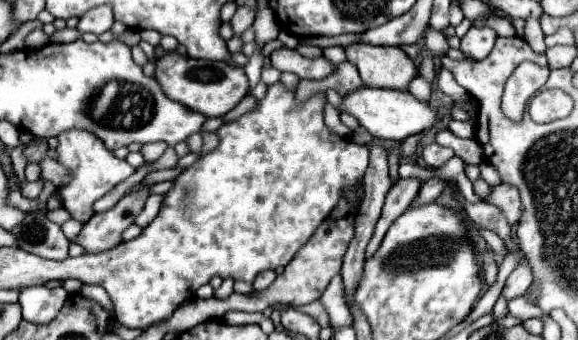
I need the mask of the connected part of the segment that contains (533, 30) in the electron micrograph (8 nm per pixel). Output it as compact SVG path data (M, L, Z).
M530 18L526 20L526 32L524 32L524 40L530 44L530 48L534 48L534 52L546 52L546 46L544 46L544 34L540 30L540 22Z

